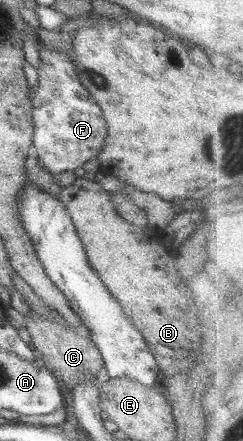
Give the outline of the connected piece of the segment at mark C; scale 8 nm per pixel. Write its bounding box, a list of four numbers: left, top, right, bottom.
[25,309,104,391]

